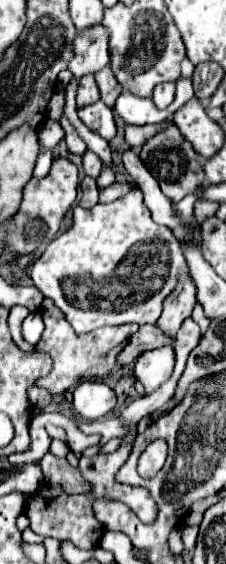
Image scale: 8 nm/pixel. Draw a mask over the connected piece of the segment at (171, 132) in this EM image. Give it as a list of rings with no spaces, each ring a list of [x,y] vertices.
[[[168,124],[164,130],[160,130],[152,140],[144,142],[144,146],[138,152],[144,166],[152,172],[152,176],[160,182],[162,192],[172,200],[180,202],[186,194],[192,194],[202,182],[204,182],[204,166],[200,162],[200,156],[194,152],[192,144],[180,134],[176,124]]]

